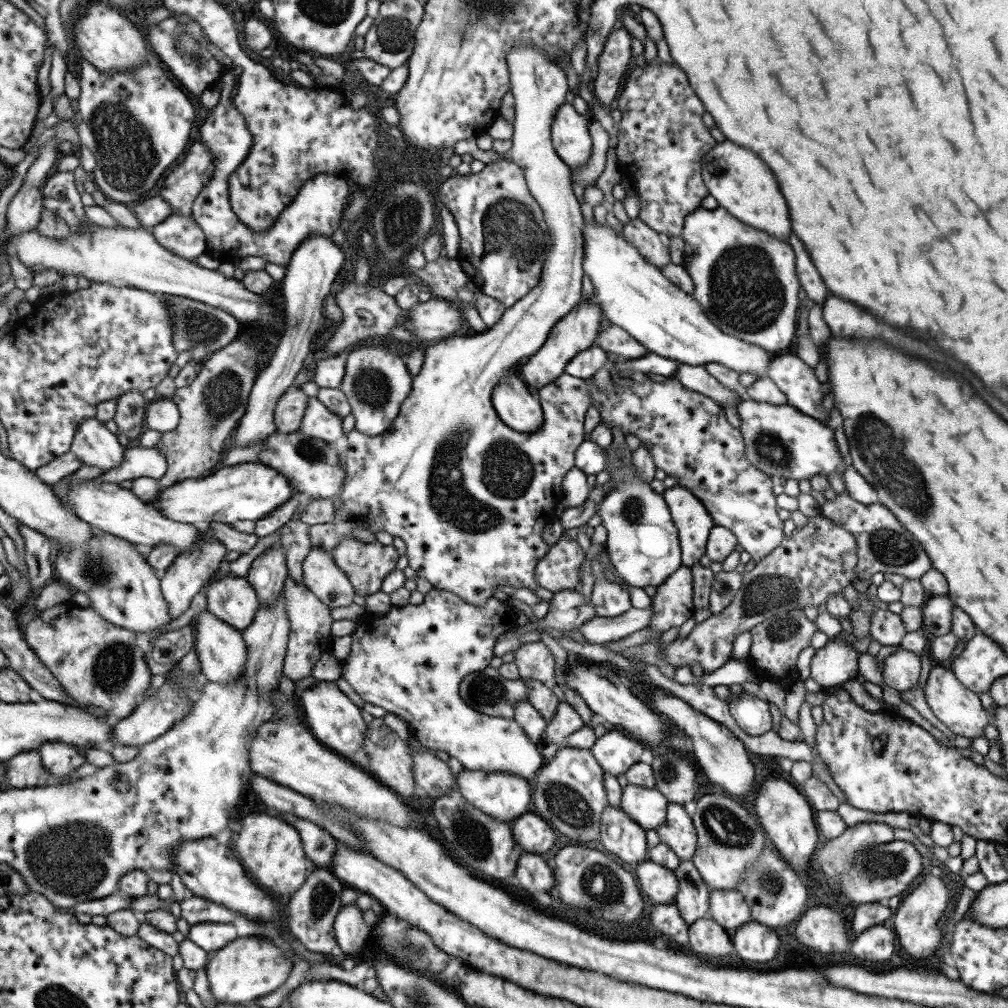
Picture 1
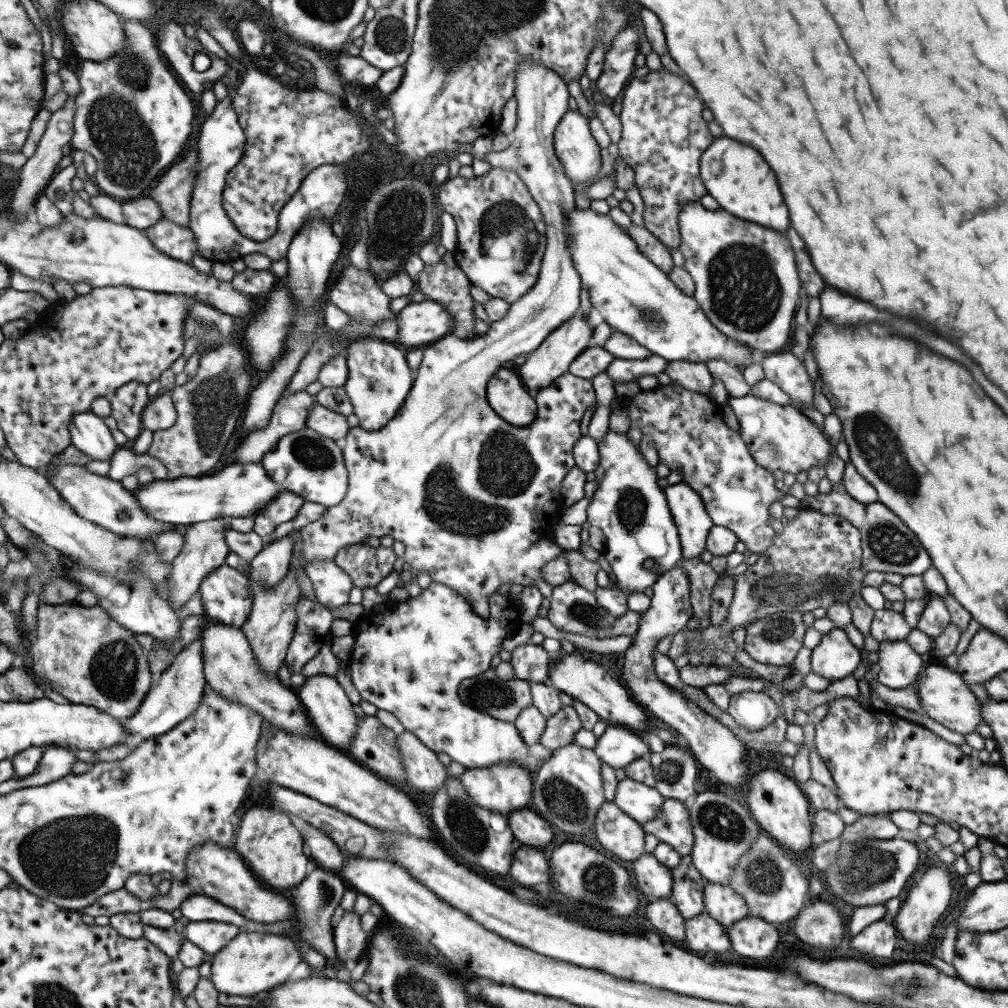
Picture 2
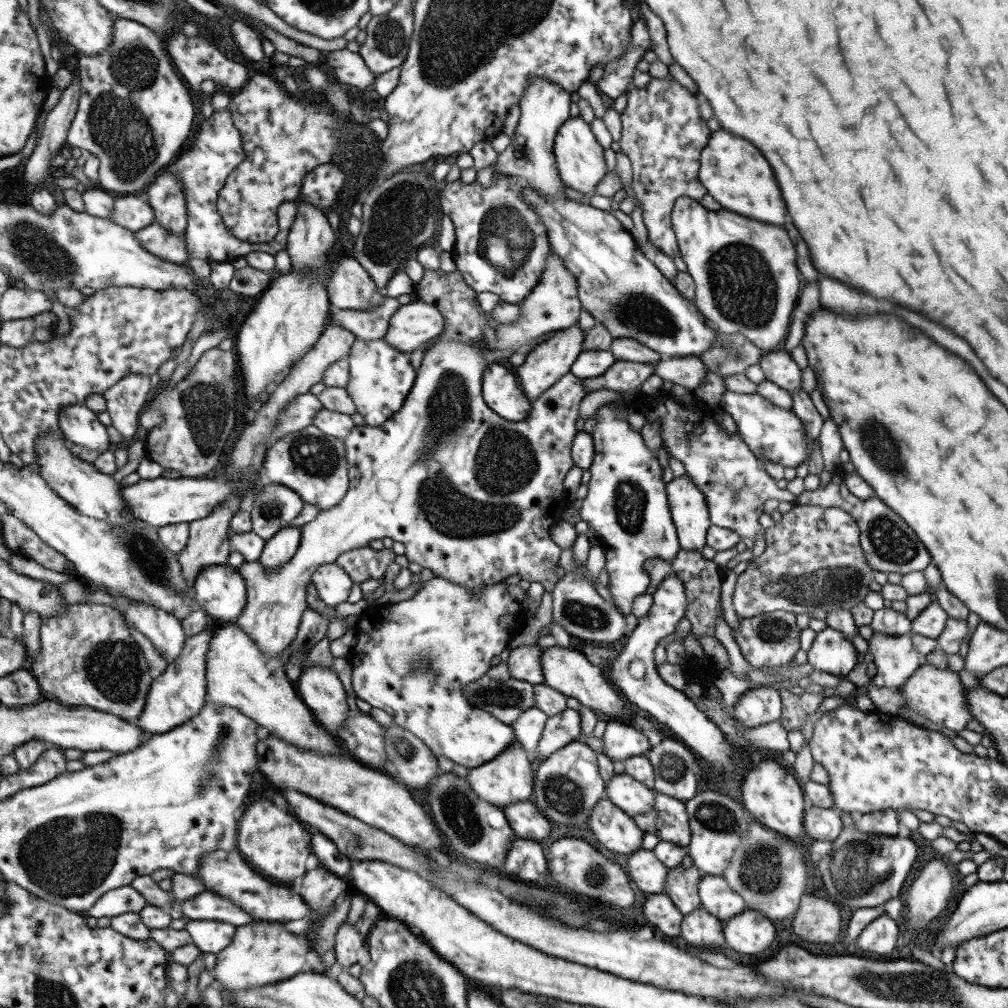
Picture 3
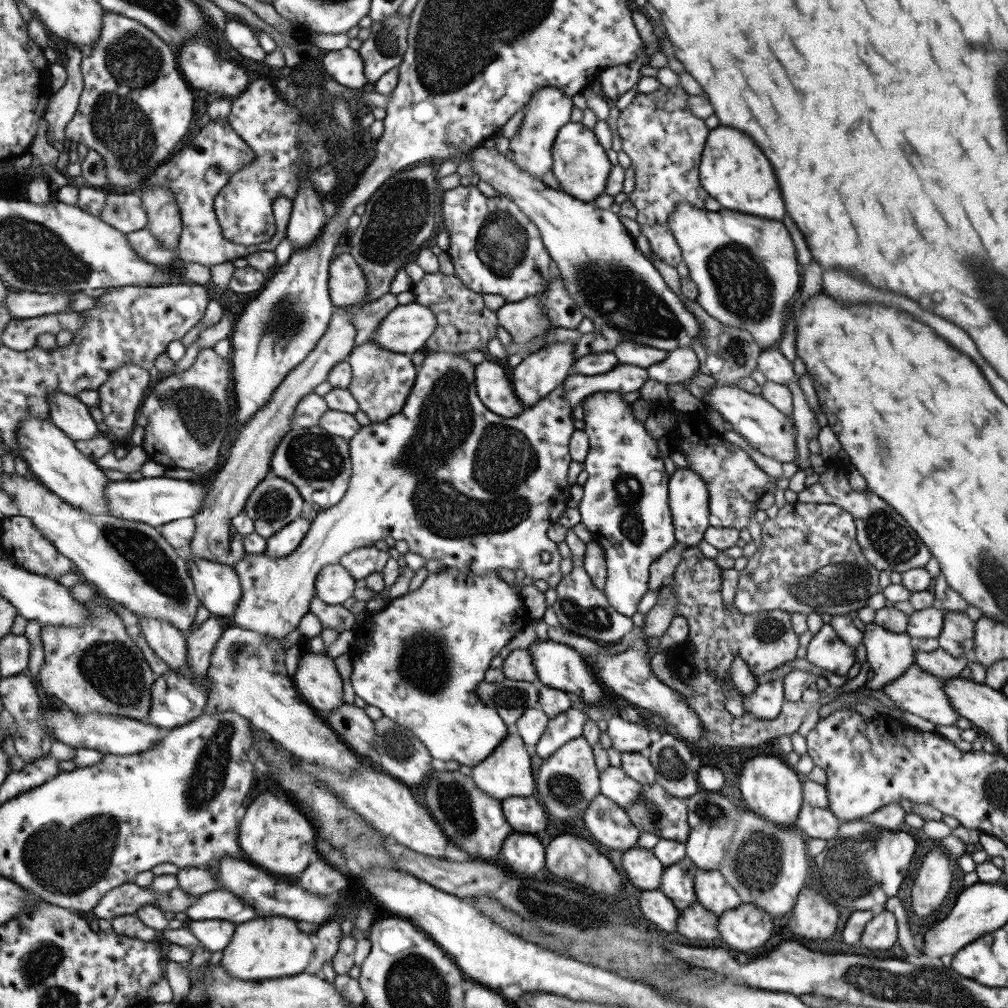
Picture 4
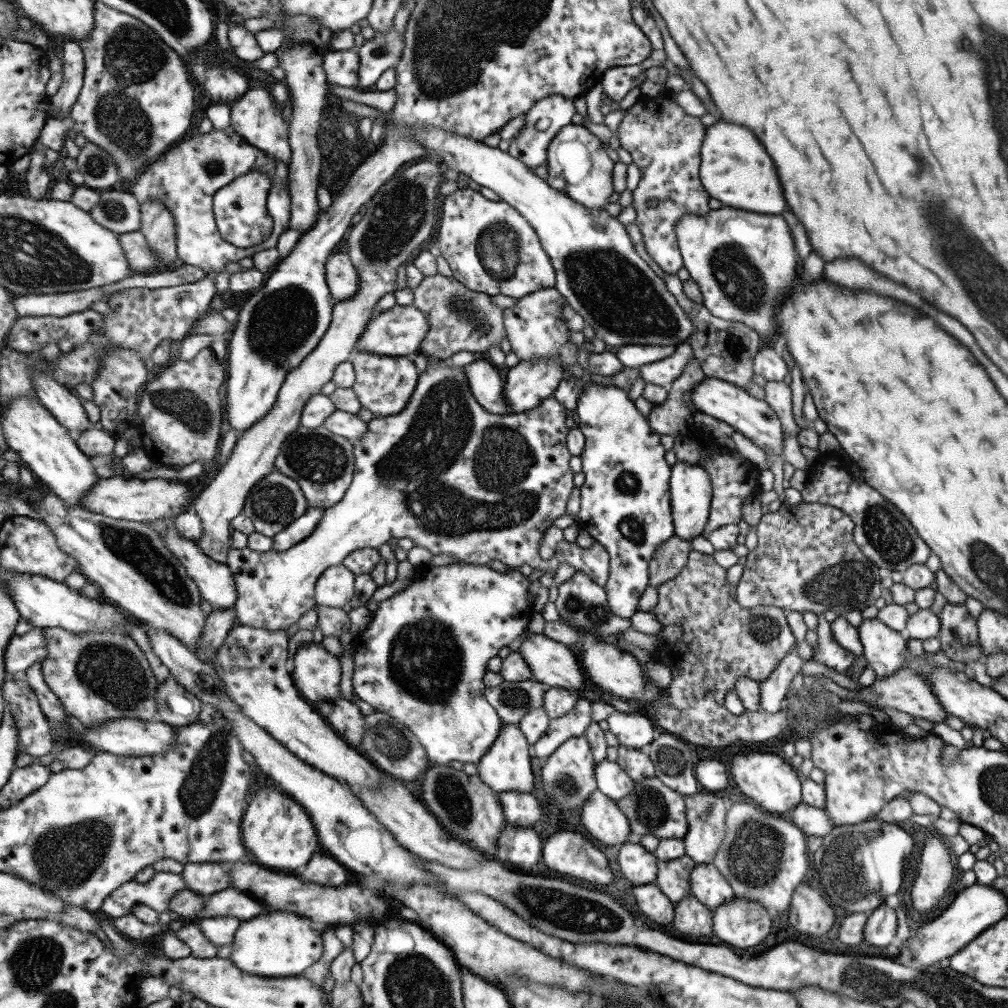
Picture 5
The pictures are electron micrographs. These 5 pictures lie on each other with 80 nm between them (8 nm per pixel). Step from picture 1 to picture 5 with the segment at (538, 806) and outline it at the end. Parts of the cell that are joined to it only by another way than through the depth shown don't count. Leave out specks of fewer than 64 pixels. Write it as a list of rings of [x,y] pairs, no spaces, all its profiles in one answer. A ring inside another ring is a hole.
[[[583,735],[568,738],[561,742],[557,748],[544,760],[542,760],[541,782],[545,798],[553,804],[553,808],[559,810],[575,810],[583,801],[589,798],[589,794],[596,789],[594,779],[595,762],[590,751],[589,743]]]

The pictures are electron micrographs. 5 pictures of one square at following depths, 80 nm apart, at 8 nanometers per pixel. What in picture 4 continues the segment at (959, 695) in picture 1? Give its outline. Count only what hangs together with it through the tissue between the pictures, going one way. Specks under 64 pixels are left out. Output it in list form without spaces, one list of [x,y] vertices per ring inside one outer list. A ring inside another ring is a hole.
[[[909,665],[909,668],[895,677],[891,682],[883,685],[880,690],[887,695],[887,698],[894,702],[897,708],[920,716],[935,726],[953,726],[958,714],[950,705],[947,695],[943,692],[942,684],[947,678],[934,676],[925,670],[921,670],[917,665]]]

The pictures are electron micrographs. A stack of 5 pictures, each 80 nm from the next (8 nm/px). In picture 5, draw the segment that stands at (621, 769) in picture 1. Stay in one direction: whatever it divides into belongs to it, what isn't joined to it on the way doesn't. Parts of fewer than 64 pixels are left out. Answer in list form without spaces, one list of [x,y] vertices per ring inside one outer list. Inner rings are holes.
[[[614,711],[607,718],[608,731],[615,735],[621,746],[639,749],[653,740],[656,725],[637,711]]]

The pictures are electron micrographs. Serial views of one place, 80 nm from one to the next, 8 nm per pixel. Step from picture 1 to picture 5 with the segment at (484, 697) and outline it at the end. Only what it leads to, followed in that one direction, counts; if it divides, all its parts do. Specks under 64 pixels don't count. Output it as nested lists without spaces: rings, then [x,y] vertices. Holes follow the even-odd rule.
[[[536,680],[501,681],[497,686],[484,687],[485,700],[496,710],[496,715],[503,723],[516,725],[521,717],[531,709],[542,708],[544,692],[549,688]]]

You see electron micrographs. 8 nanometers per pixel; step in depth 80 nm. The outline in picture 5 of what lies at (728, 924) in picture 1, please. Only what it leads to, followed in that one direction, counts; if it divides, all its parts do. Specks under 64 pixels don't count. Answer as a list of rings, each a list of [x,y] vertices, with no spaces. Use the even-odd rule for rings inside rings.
[[[712,862],[696,864],[688,877],[690,893],[710,910],[735,897],[729,883]]]

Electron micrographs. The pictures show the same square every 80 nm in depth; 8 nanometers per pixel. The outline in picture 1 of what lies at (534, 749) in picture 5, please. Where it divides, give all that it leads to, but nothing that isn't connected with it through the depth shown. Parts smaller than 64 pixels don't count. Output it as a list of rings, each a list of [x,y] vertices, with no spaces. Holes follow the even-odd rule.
[[[565,701],[559,702],[551,720],[546,723],[542,738],[545,742],[557,744],[557,746],[561,747],[569,734],[583,726],[585,724],[577,712]]]

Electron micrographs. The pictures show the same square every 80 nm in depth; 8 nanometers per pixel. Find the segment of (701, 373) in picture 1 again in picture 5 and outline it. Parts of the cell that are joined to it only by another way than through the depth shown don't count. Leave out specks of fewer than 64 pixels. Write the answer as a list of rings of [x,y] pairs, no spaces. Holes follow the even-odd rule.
[[[689,345],[677,346],[674,353],[663,360],[658,360],[636,368],[638,376],[645,383],[656,384],[657,386],[667,387],[670,382],[683,370],[683,367],[693,357]]]

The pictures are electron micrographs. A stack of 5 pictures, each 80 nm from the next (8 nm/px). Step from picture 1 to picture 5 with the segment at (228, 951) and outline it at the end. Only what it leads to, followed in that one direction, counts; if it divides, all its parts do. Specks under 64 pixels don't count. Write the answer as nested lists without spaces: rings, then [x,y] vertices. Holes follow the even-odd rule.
[[[273,911],[241,921],[235,931],[229,959],[233,966],[247,974],[267,978],[289,977],[302,974],[321,956],[323,945],[320,931],[311,928],[311,921],[298,914]]]

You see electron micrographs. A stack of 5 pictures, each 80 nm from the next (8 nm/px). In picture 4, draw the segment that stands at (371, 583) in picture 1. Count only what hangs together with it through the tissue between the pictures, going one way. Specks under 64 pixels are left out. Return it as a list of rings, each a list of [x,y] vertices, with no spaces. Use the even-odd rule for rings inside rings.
[[[372,547],[351,550],[339,559],[339,565],[343,566],[354,581],[365,579],[369,574],[382,574],[383,566],[392,552],[381,552]]]

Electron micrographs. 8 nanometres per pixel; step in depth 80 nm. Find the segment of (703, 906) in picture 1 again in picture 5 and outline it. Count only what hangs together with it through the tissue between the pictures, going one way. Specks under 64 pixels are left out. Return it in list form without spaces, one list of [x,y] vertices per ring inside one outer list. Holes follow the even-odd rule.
[[[679,855],[673,860],[656,858],[656,887],[674,904],[690,893],[689,873],[696,862],[687,855]]]

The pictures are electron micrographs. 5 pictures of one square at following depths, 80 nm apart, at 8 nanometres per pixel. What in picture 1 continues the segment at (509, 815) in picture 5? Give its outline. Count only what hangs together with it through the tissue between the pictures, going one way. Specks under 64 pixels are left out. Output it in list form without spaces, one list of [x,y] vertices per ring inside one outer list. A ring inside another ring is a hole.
[[[531,812],[520,814],[509,825],[514,841],[525,853],[543,854],[553,846],[554,830]]]

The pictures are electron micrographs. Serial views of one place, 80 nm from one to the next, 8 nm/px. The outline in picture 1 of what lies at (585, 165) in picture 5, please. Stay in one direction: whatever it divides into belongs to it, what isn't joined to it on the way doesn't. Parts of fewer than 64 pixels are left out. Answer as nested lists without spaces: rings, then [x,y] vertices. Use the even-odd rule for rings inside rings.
[[[566,102],[555,111],[550,139],[555,154],[570,170],[579,169],[587,163],[592,151],[588,120]]]

